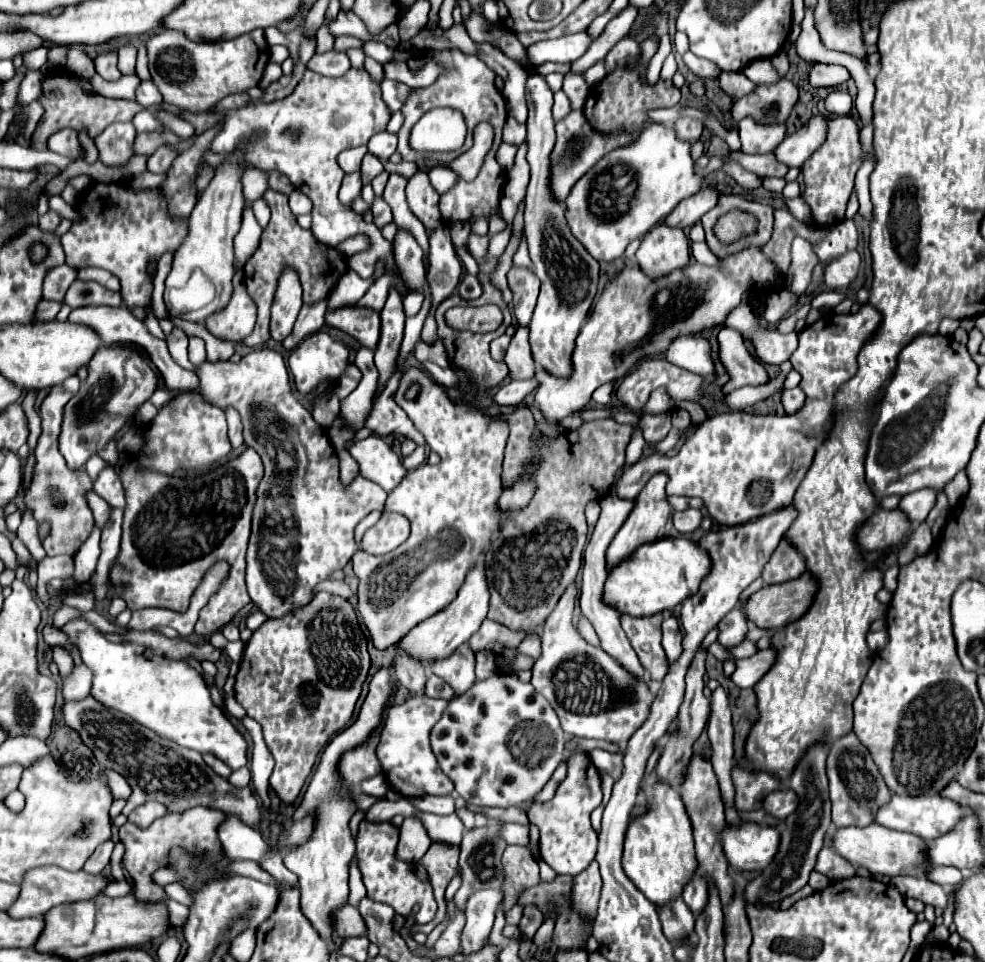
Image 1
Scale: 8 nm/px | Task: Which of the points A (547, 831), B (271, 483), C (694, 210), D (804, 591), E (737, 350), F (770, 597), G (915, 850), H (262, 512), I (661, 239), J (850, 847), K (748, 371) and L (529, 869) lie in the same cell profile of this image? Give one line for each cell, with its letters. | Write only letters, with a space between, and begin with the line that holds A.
A
B H
C
D F
E K
G J
I
L

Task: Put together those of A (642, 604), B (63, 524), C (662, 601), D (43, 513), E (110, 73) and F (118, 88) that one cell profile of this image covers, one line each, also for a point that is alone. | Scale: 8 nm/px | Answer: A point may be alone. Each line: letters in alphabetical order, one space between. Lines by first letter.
A C
B D
E
F

